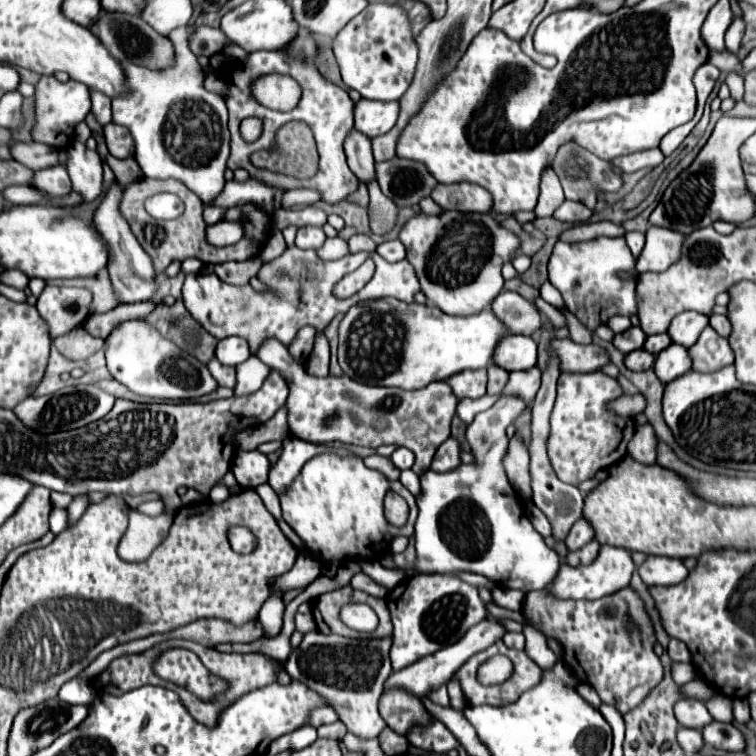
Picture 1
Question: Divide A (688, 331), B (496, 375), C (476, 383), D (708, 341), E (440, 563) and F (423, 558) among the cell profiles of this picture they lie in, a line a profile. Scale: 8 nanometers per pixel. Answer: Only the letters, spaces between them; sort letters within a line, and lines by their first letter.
A
B
C
D
E F

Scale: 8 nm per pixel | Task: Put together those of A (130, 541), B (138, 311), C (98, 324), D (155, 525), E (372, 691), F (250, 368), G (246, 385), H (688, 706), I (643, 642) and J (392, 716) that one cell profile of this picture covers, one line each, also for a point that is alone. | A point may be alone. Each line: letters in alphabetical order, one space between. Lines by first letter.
A D
B C
E
F G
H
I
J

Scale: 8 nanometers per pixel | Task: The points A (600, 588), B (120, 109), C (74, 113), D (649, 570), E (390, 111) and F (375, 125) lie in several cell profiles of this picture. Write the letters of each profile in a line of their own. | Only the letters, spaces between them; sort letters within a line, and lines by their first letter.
A
B
C
D
E F

